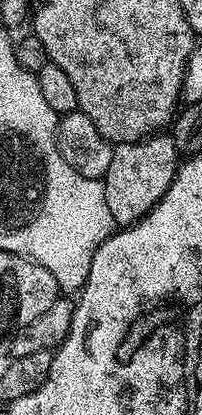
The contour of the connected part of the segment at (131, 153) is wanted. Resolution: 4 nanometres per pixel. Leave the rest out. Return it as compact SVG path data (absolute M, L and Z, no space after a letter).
M159 132L139 142L119 142L114 146L108 172L102 182L108 212L119 227L133 226L168 192L180 165L180 155L173 137Z

